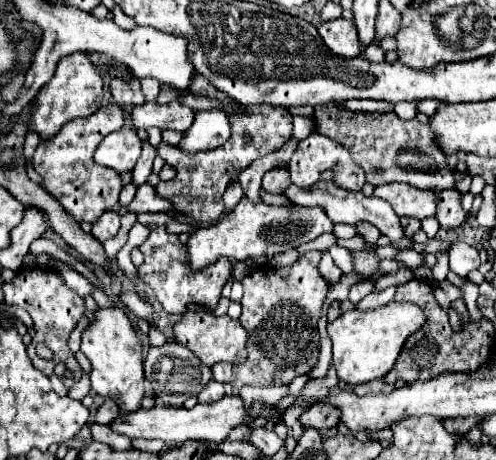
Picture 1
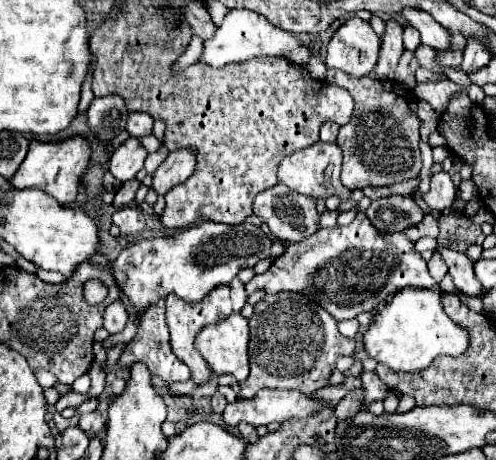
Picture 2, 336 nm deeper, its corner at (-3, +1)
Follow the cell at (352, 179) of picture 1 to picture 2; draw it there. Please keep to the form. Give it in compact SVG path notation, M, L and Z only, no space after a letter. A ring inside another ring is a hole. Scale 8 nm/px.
M316 142L316 144L308 146L308 148L304 148L304 150L298 150L298 152L290 154L290 156L286 156L286 158L280 162L280 166L278 166L278 182L284 184L284 186L288 186L288 188L292 188L294 192L300 192L300 194L312 196L312 198L320 198L320 196L328 198L328 196L332 196L332 194L338 194L340 198L350 196L350 192L344 190L344 186L340 184L340 180L332 180L332 178L328 180L328 178L324 176L326 168L328 168L330 164L334 166L334 172L336 172L336 176L338 176L340 164L342 164L342 152L340 152L338 144Z

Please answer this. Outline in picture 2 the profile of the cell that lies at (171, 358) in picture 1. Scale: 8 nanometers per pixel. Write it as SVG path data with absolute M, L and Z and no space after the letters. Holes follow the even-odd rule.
M160 300L156 306L148 308L148 310L142 314L136 338L126 344L126 348L122 350L122 354L120 354L120 358L118 358L120 368L132 368L132 364L142 362L142 364L146 364L146 368L150 370L150 374L160 376L160 378L166 380L166 382L186 382L186 380L190 378L190 370L188 370L186 364L182 364L182 362L174 356L166 332L168 332L168 326L166 326L166 316L164 316L164 302Z

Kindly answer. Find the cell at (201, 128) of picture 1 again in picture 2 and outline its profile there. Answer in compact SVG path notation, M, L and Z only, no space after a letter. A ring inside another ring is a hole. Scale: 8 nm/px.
M186 150L170 152L168 158L154 172L152 190L158 196L166 196L176 184L182 184L184 180L188 180L188 176L194 170L194 164L196 164L196 156L192 156L192 152L186 152Z

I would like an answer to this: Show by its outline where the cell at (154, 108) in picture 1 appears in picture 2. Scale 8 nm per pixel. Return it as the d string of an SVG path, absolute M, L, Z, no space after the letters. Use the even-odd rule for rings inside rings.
M132 112L126 122L126 132L134 138L144 138L152 132L152 124L154 120L146 112Z

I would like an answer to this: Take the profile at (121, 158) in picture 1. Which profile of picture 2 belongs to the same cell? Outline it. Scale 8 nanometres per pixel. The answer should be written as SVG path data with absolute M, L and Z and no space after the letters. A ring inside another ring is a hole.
M128 138L108 160L108 170L114 174L116 180L128 182L132 180L138 170L142 170L148 152L138 138Z

